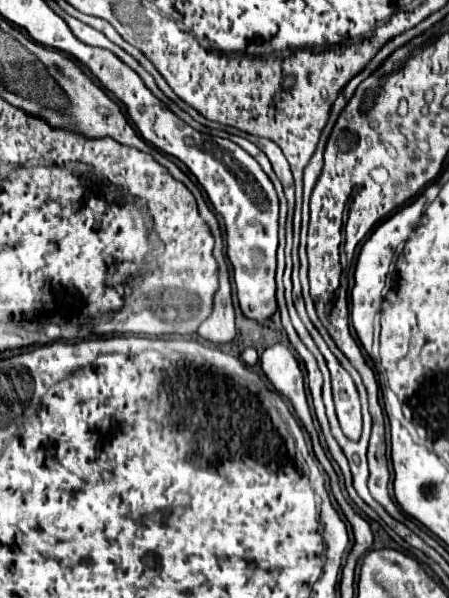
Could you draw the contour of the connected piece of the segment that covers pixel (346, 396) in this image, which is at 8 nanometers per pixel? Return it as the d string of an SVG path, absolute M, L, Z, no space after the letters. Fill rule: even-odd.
M297 288L293 292L293 300L295 300L295 308L303 320L303 324L307 326L309 334L313 336L317 348L321 350L321 354L327 360L327 368L331 372L331 384L333 384L333 400L335 400L335 408L337 408L337 418L339 424L345 432L347 438L351 440L359 440L361 436L361 404L359 404L359 394L355 388L353 378L349 376L349 372L339 364L339 360L333 356L333 352L327 348L327 344L323 342L323 338L319 336L317 328L311 324L305 304L303 304L303 296L301 296L301 288Z

